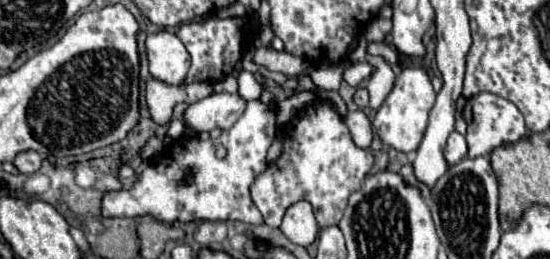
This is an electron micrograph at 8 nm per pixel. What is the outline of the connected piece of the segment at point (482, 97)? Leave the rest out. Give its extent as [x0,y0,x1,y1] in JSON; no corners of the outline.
[463,92,527,158]

